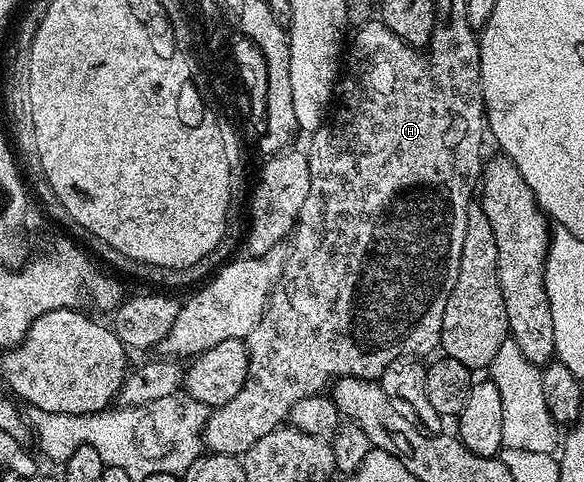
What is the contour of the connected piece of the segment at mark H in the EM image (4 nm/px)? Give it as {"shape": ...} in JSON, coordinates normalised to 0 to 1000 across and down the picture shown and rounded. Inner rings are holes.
{"shape":[[[651,41],[627,48],[604,79],[601,73],[599,93],[592,104],[592,143],[580,164],[579,185],[572,195],[572,218],[558,251],[543,270],[533,272],[534,297],[524,303],[531,340],[531,398],[524,398],[524,423],[517,423],[517,440],[507,454],[503,492],[498,496],[493,523],[493,546],[459,622],[449,664],[442,664],[442,672],[425,691],[421,703],[425,722],[421,797],[414,797],[414,813],[408,813],[408,822],[401,822],[394,838],[380,838],[365,849],[358,857],[356,878],[349,884],[349,923],[361,940],[414,946],[428,929],[435,929],[435,921],[442,921],[449,905],[474,890],[491,869],[503,838],[510,838],[510,830],[524,830],[524,822],[550,815],[570,788],[579,784],[644,788],[654,772],[661,772],[670,751],[682,751],[687,743],[700,739],[726,739],[719,734],[733,734],[740,724],[747,726],[752,720],[759,647],[771,618],[771,606],[784,581],[800,440],[812,423],[812,405],[824,384],[832,342],[829,278],[832,286],[832,239],[822,172],[820,77],[813,83],[738,83],[729,108],[721,108],[687,85],[683,75]]]}

